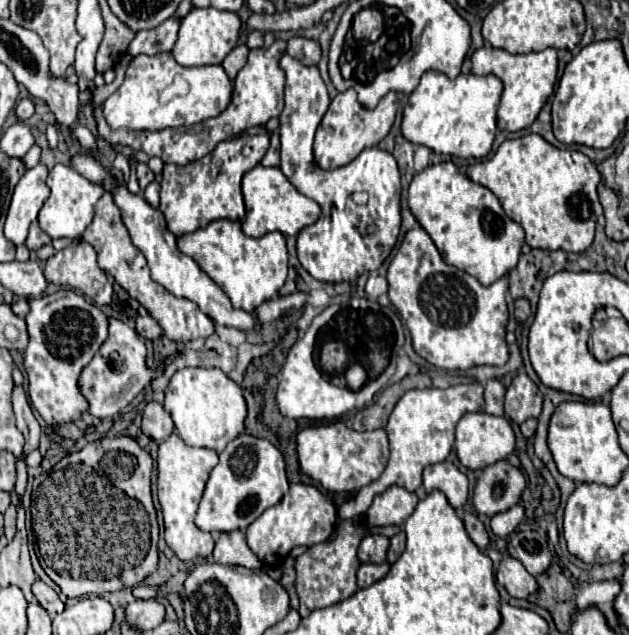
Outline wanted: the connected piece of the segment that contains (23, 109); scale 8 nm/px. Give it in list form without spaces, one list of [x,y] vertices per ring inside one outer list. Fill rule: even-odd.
[[[30,97],[20,99],[18,105],[16,105],[16,115],[18,115],[18,119],[22,119],[22,121],[30,119],[30,117],[34,115],[34,101],[32,101]]]

